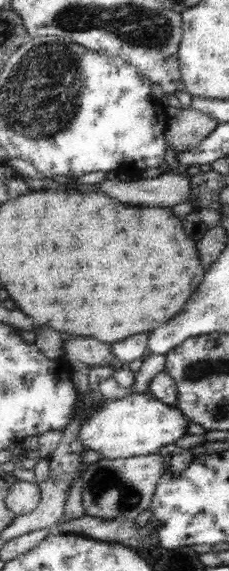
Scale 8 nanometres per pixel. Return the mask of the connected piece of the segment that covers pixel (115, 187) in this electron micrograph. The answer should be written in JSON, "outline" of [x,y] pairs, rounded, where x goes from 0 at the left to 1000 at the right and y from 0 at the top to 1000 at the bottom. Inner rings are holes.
{"outline":[[[764,299],[699,305],[668,312],[611,312],[594,317],[528,317],[493,306],[441,320],[441,335],[502,345],[528,356],[624,359],[624,363],[760,363],[777,356],[817,356],[834,338],[825,310]]]}

